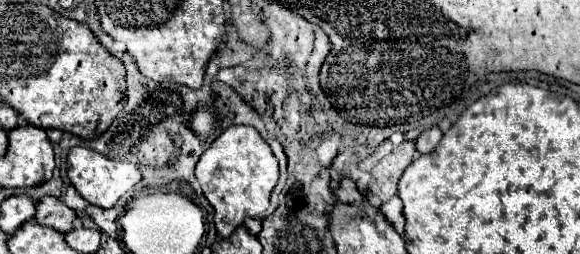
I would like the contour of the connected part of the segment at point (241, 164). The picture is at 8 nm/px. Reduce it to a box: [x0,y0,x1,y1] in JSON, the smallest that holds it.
[196,126,278,238]

